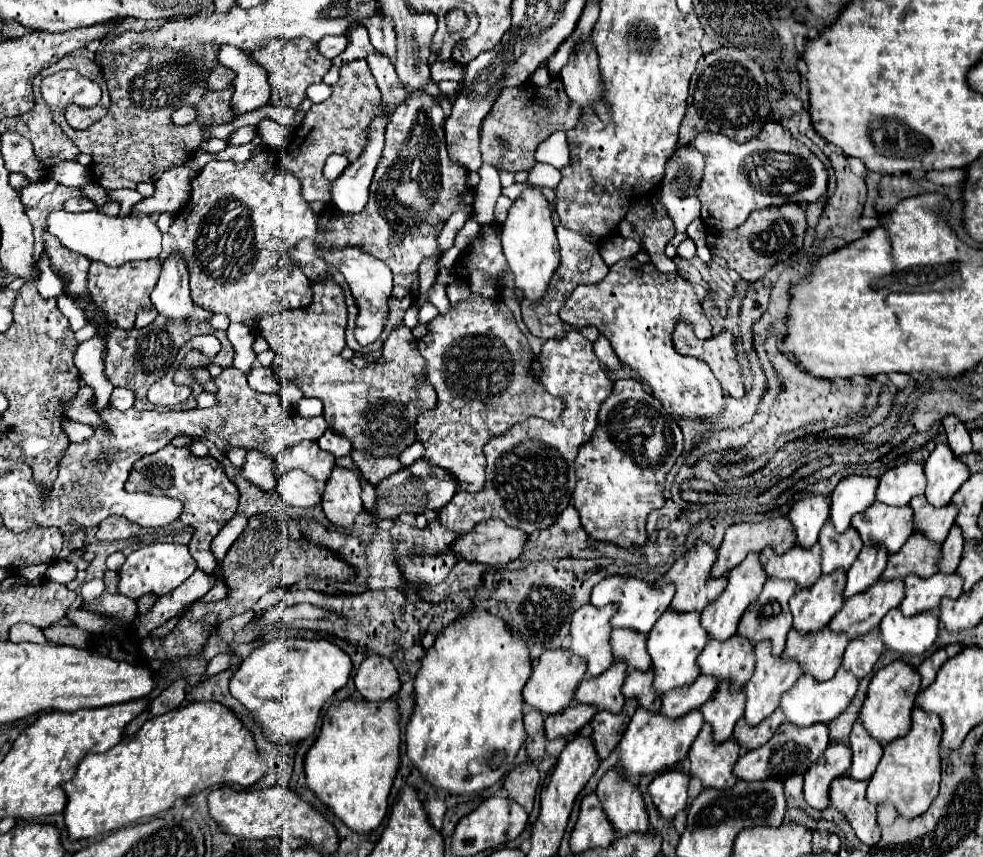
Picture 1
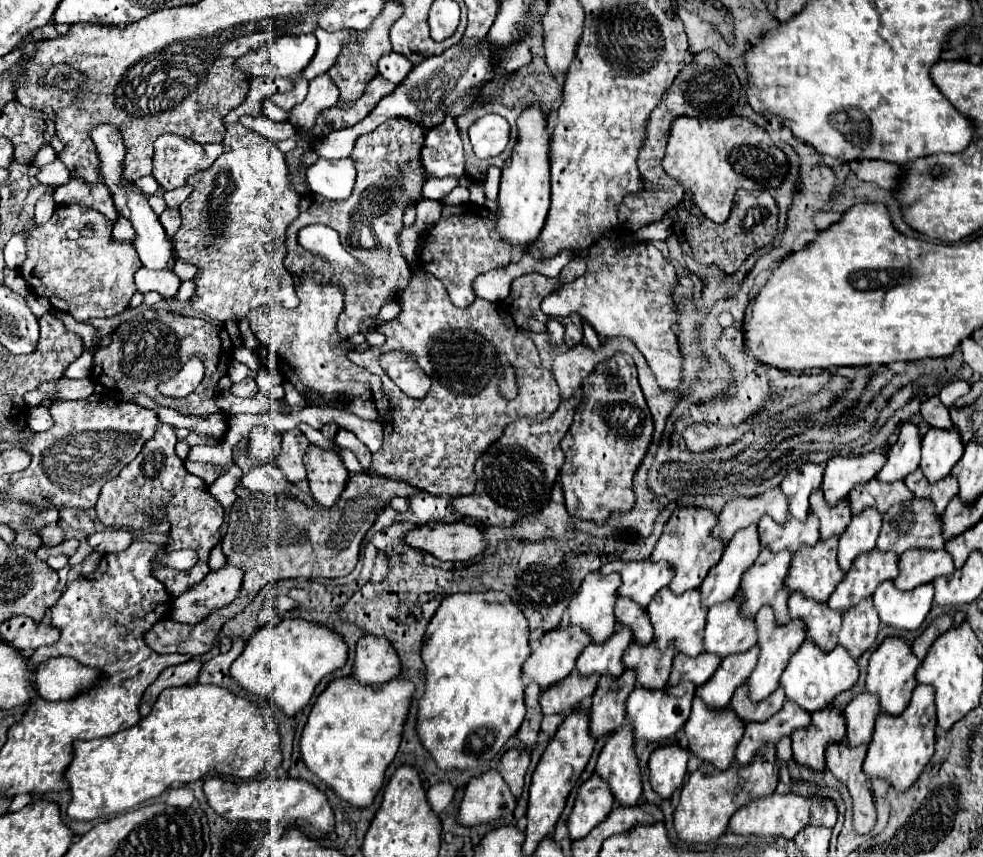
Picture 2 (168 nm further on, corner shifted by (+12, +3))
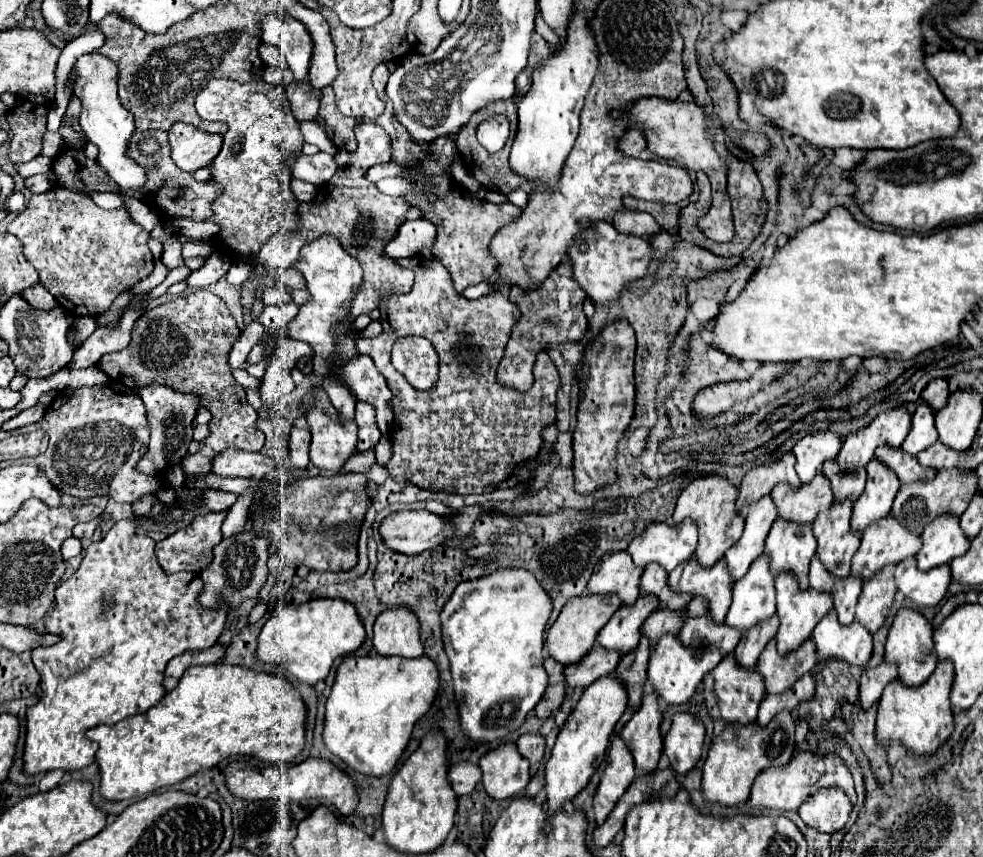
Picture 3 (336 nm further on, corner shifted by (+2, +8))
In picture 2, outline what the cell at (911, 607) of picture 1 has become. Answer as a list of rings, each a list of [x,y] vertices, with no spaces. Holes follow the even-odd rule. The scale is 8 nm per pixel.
[[[909,549],[909,553],[901,557],[901,573],[895,585],[903,591],[911,591],[939,575],[951,575],[953,569],[953,557],[949,557],[945,549],[937,549],[937,553],[917,553],[917,549]]]

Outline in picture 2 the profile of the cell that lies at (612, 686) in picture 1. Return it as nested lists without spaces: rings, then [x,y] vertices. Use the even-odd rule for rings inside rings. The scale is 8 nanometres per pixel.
[[[617,629],[605,645],[587,645],[577,659],[577,671],[581,675],[613,675],[619,677],[625,671],[621,661],[629,641],[629,629]]]

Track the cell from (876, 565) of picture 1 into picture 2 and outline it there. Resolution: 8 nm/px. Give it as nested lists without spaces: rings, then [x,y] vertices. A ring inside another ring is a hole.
[[[867,509],[865,513],[851,519],[849,529],[839,537],[839,565],[843,571],[849,571],[853,559],[875,547],[881,529],[881,515]]]

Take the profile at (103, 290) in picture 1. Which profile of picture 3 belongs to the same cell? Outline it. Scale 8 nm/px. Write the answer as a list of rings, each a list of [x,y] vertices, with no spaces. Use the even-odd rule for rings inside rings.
[[[55,184],[45,194],[35,194],[27,208],[11,222],[9,232],[23,244],[27,262],[39,272],[39,282],[55,296],[61,308],[67,308],[73,316],[89,316],[97,310],[107,310],[117,296],[131,290],[137,282],[153,272],[153,254],[147,246],[149,232],[131,222],[127,210],[99,208],[91,198],[73,194]]]

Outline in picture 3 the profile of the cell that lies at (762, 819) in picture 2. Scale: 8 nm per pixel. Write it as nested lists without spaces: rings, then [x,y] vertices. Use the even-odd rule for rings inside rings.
[[[801,752],[801,754],[793,756],[793,760],[787,764],[787,768],[771,768],[769,772],[759,774],[759,778],[755,778],[749,804],[753,808],[765,808],[765,810],[799,812],[799,806],[807,800],[807,796],[811,796],[813,792],[817,792],[821,788],[841,788],[849,796],[851,804],[857,802],[851,772],[841,762],[841,758],[837,758],[837,756],[823,756],[821,758],[821,756],[815,756],[809,752],[807,754]]]

